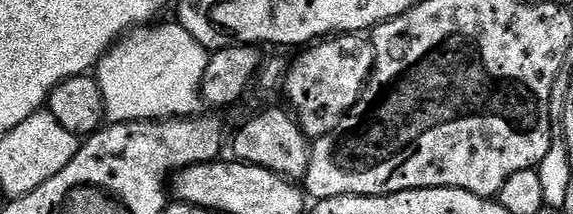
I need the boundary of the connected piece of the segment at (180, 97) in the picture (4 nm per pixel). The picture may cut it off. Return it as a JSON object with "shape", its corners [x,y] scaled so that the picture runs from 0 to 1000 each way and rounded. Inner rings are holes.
{"shape":[[[302,98],[302,107],[288,107],[283,126],[276,117],[255,117],[244,136],[232,136],[223,150],[209,192],[197,206],[182,257],[176,262],[168,318],[166,364],[169,388],[176,402],[176,472],[180,486],[180,519],[185,542],[192,537],[192,561],[197,575],[237,575],[241,565],[286,565],[304,547],[337,547],[346,528],[344,514],[354,500],[354,467],[351,453],[351,383],[358,355],[358,327],[365,299],[366,243],[360,224],[347,210],[347,192],[340,192],[340,173],[333,173],[333,154],[326,154],[326,136],[319,136],[314,103]]]}

